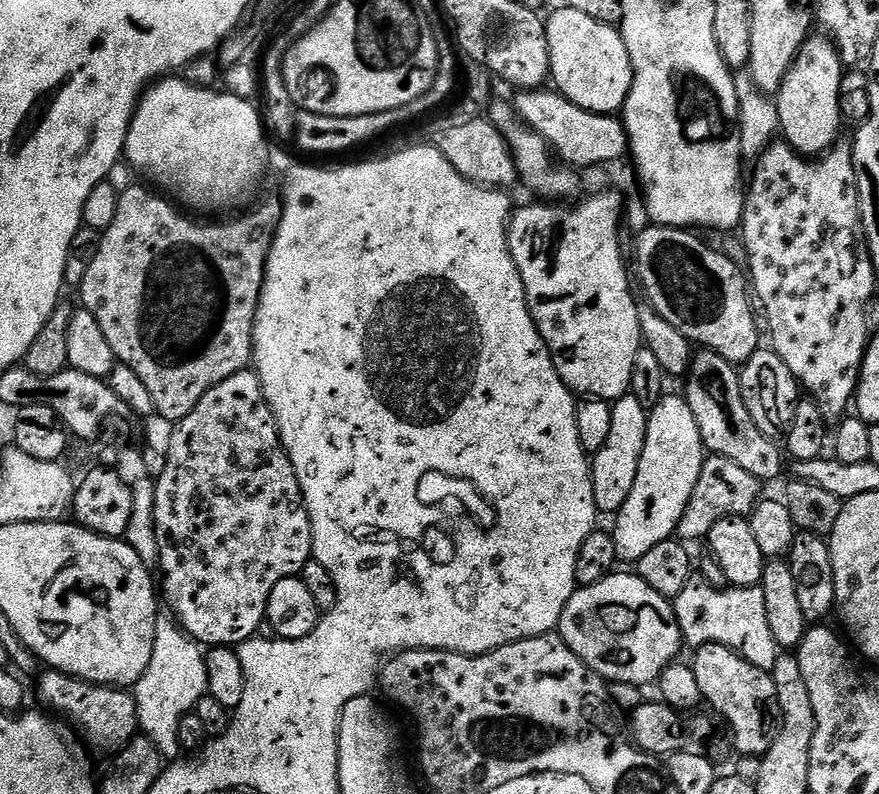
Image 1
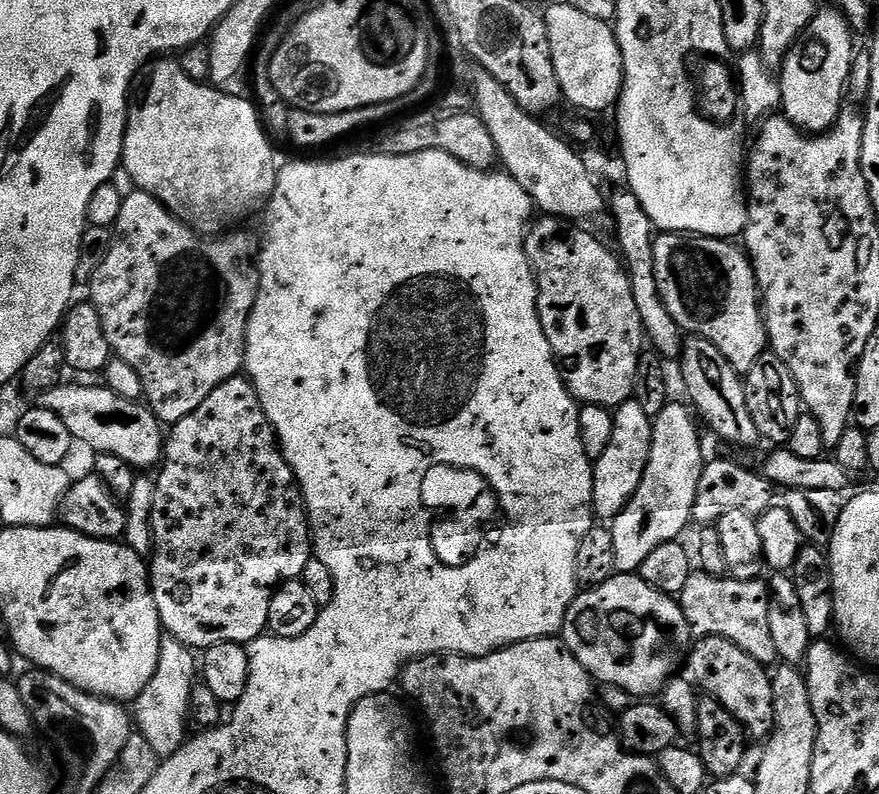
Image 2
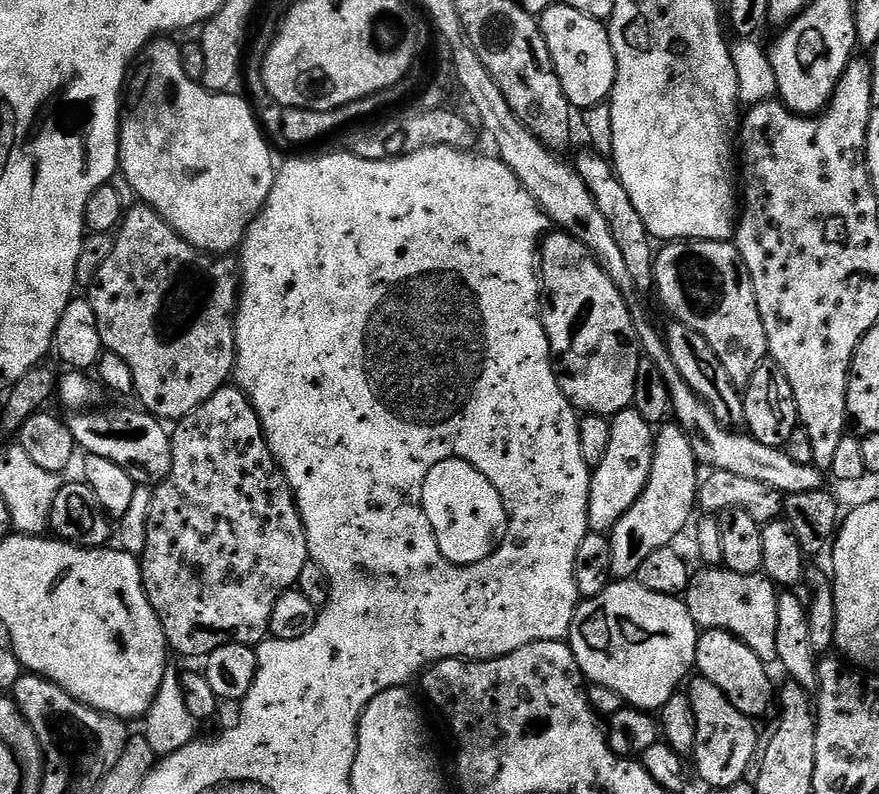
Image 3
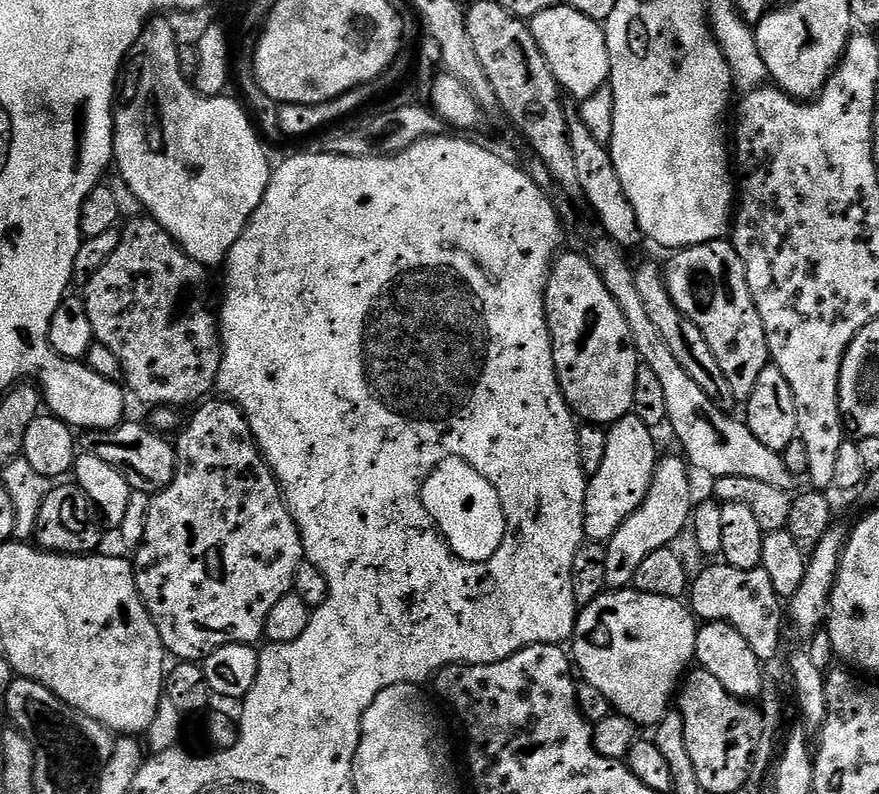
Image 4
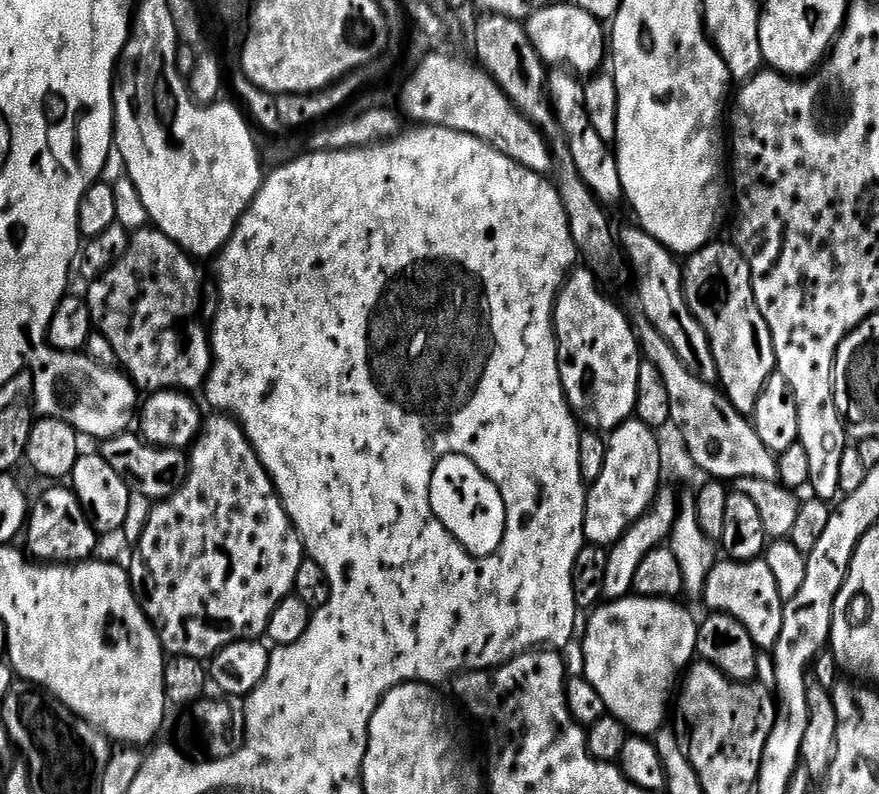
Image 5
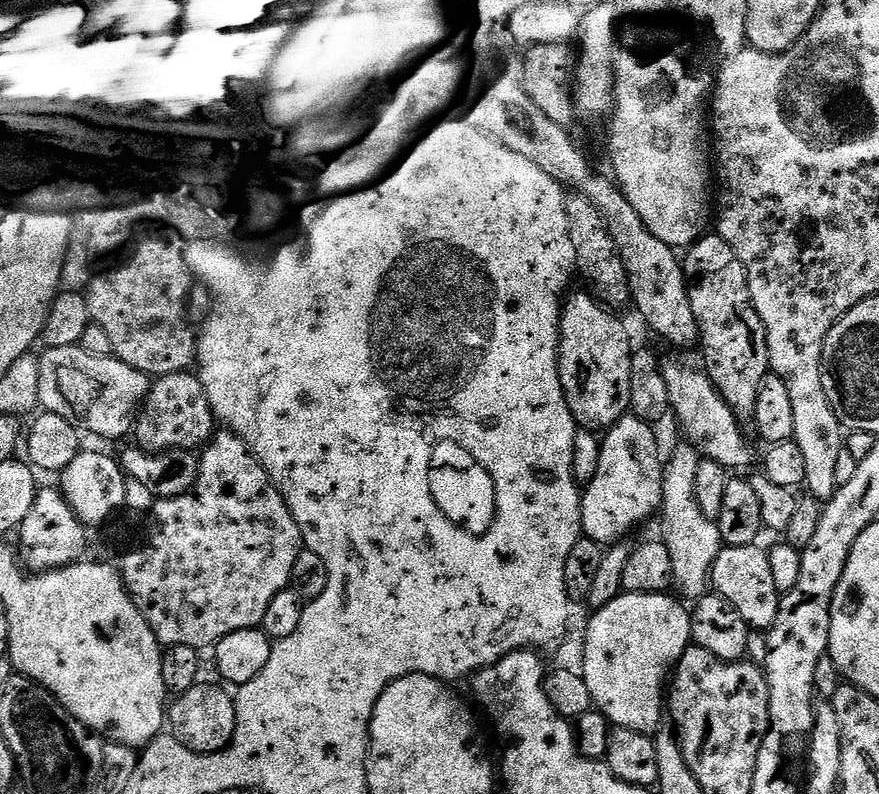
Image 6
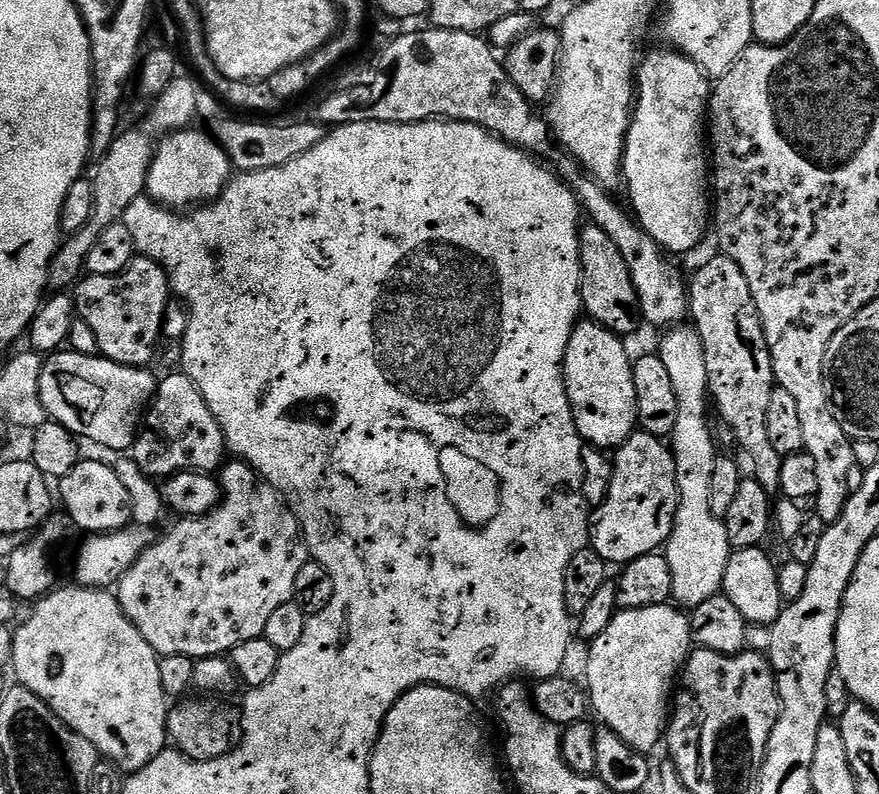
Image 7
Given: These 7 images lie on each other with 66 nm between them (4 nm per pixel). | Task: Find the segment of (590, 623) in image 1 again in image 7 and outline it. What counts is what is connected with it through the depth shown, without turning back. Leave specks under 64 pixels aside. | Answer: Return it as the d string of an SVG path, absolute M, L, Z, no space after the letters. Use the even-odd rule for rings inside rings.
M671 603L617 611L606 630L590 644L586 692L590 697L591 711L597 712L604 719L601 720L603 727L614 730L622 742L634 746L634 750L652 754L659 744L661 747L666 736L666 717L670 712L670 697L674 692L672 679L681 675L684 661L693 648L689 617Z

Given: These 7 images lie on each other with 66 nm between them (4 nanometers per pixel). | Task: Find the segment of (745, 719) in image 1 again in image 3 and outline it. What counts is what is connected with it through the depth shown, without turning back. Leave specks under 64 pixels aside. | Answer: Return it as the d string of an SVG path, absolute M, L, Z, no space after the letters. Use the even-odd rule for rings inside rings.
M705 628L700 632L695 671L703 679L714 682L714 686L718 686L718 690L722 690L728 701L742 710L742 714L759 718L767 714L771 704L773 707L774 684L772 688L772 680L768 677L769 665L763 664L758 654L754 654L750 646L746 646L746 642L726 630Z

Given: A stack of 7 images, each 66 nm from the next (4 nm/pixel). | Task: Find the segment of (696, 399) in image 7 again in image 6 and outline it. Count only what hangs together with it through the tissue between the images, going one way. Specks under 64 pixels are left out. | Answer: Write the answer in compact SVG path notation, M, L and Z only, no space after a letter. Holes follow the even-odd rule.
M685 447L685 452L676 456L676 469L671 469L670 476L677 480L680 485L677 488L669 487L666 492L667 499L672 500L676 509L668 520L668 533L662 536L663 543L670 550L670 562L674 562L674 574L672 579L675 587L680 588L684 596L689 596L692 602L699 601L709 591L712 579L712 569L720 558L722 541L720 538L720 525L715 519L708 519L694 493L697 491L697 472L702 460L695 448Z

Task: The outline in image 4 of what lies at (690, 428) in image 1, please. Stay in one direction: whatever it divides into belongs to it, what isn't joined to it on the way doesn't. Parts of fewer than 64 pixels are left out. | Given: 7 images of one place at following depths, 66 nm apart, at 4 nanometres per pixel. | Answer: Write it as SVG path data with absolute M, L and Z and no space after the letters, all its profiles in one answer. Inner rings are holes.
M683 455L668 456L656 465L656 473L650 482L650 490L640 503L640 508L626 518L626 522L618 529L606 547L606 582L612 590L624 590L632 584L634 574L638 574L638 566L654 550L669 547L680 536L680 531L689 527L693 516L694 499L692 500L692 480L688 477L690 465Z

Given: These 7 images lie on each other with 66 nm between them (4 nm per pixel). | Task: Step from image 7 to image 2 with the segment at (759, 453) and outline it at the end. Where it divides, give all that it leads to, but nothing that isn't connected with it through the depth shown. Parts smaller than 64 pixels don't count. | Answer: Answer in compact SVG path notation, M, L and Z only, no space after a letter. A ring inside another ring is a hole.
M666 232L657 235L652 241L653 268L658 294L666 310L670 310L670 318L674 318L676 325L685 333L701 336L706 342L718 346L722 358L726 358L726 362L730 362L736 372L747 374L750 366L769 347L768 331L764 329L756 271L752 268L752 261L736 246L727 240L715 240L709 236Z

